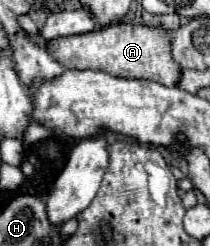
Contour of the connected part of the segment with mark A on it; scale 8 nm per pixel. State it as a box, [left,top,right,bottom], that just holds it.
[48,23,182,85]

